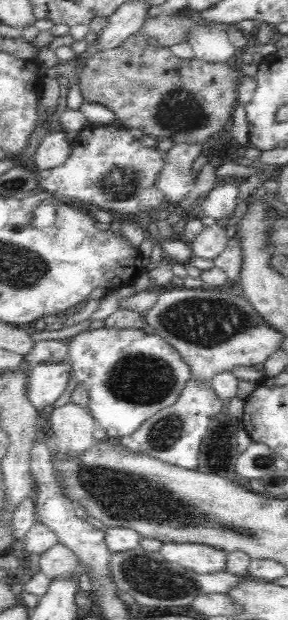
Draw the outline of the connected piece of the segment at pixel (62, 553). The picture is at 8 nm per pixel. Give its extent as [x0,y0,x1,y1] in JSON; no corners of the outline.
[40,543,81,580]

